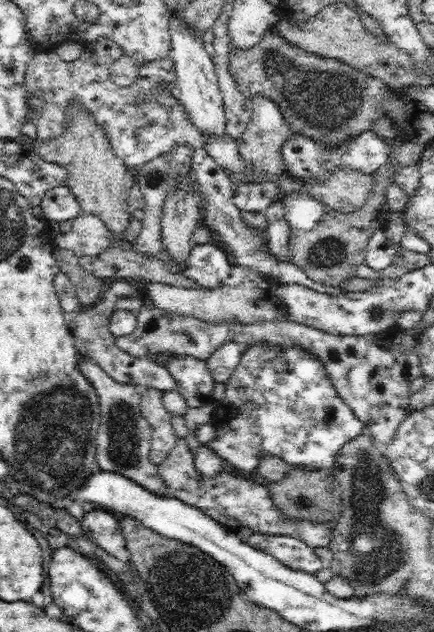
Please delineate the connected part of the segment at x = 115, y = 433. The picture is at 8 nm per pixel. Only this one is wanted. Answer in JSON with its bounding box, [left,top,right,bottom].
[77,349,166,496]

